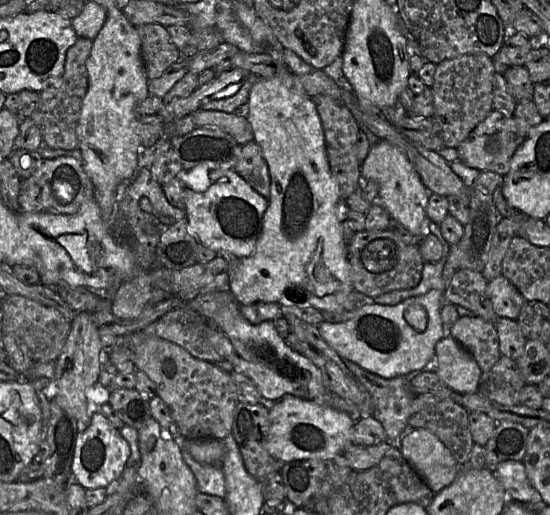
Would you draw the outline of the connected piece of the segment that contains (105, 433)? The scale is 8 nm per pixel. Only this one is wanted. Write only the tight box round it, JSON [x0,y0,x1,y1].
[72,412,131,490]

